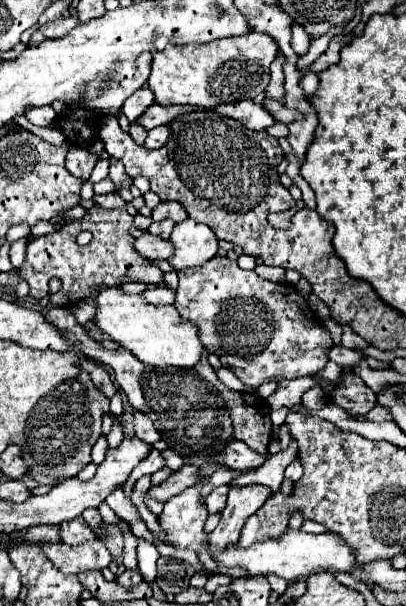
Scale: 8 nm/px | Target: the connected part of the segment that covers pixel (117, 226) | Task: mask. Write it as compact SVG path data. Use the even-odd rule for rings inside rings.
M93 205L85 217L67 223L51 235L29 241L25 261L19 267L19 277L29 283L29 295L35 299L49 295L51 279L61 279L61 289L51 295L51 303L61 307L71 307L73 303L87 299L93 293L95 285L117 287L129 281L139 281L163 287L163 273L153 265L145 265L145 259L133 251L133 237L129 235L129 229L131 215L125 209L103 209L99 205ZM81 231L89 231L93 235L87 245L77 245L75 241Z

